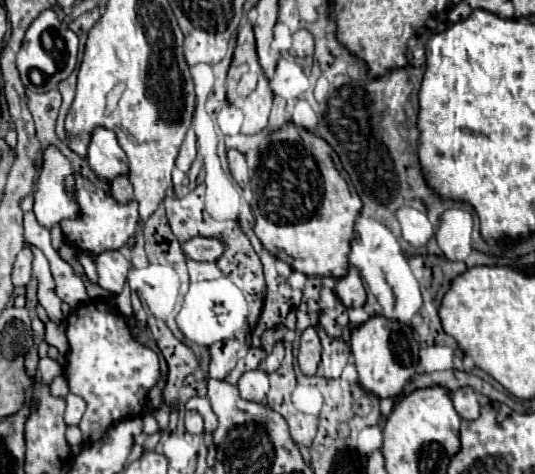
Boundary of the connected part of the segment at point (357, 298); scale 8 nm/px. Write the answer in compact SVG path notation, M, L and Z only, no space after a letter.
M349 267L349 273L335 281L335 293L339 295L345 307L361 307L365 303L365 289L355 267Z

